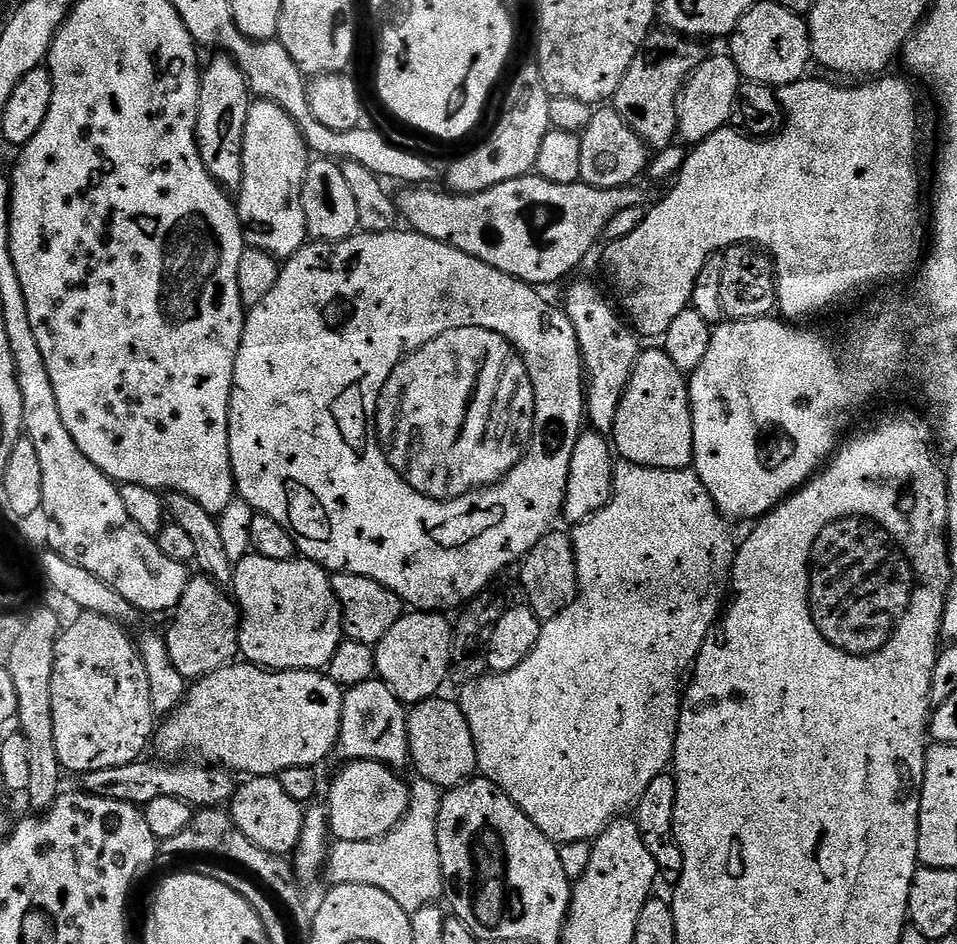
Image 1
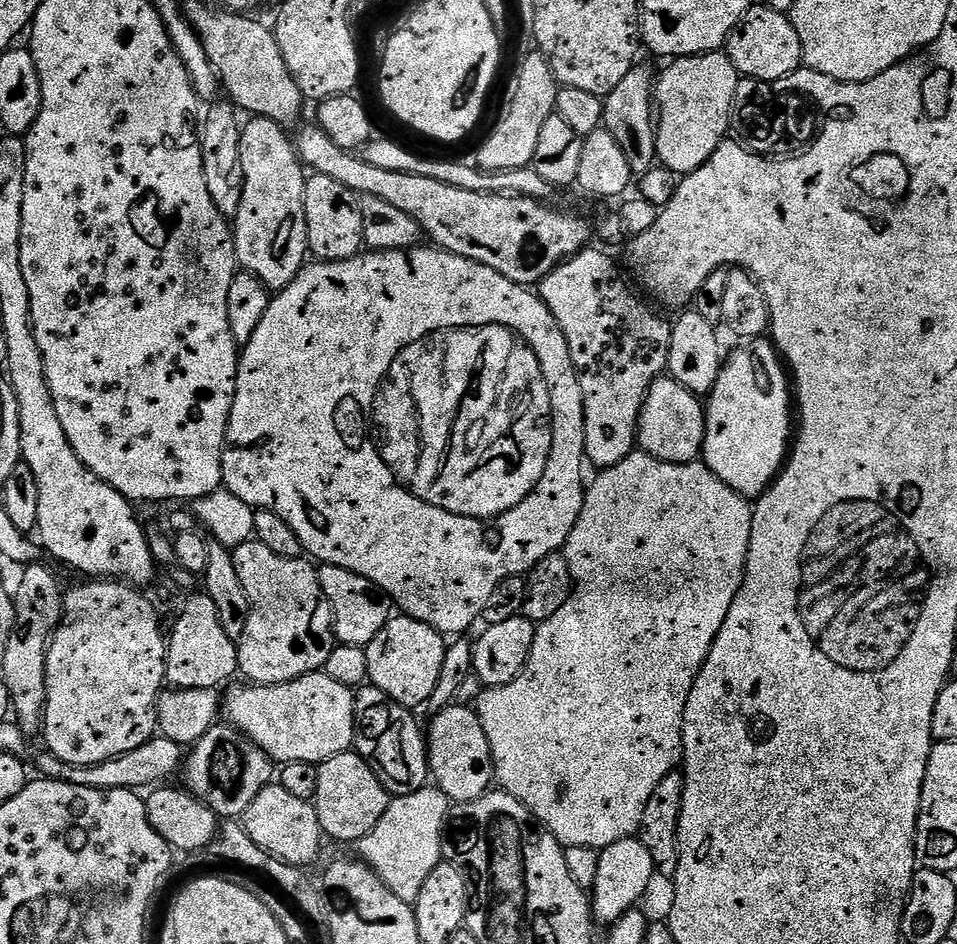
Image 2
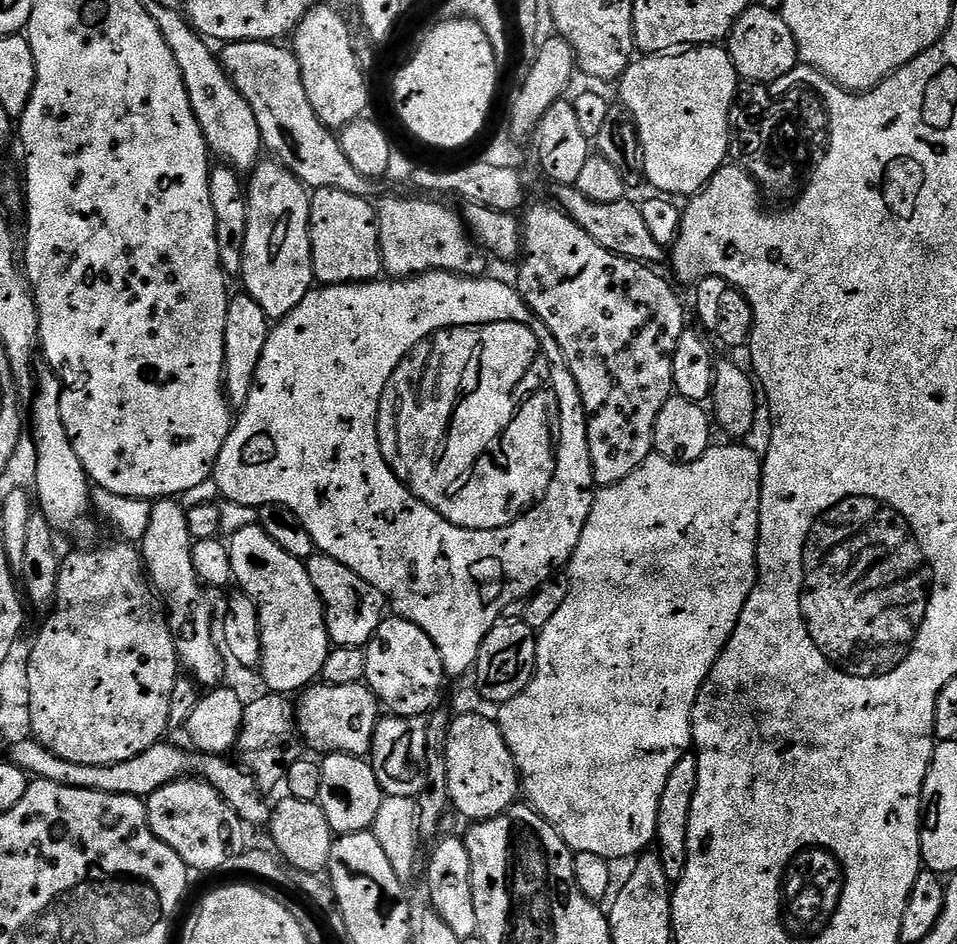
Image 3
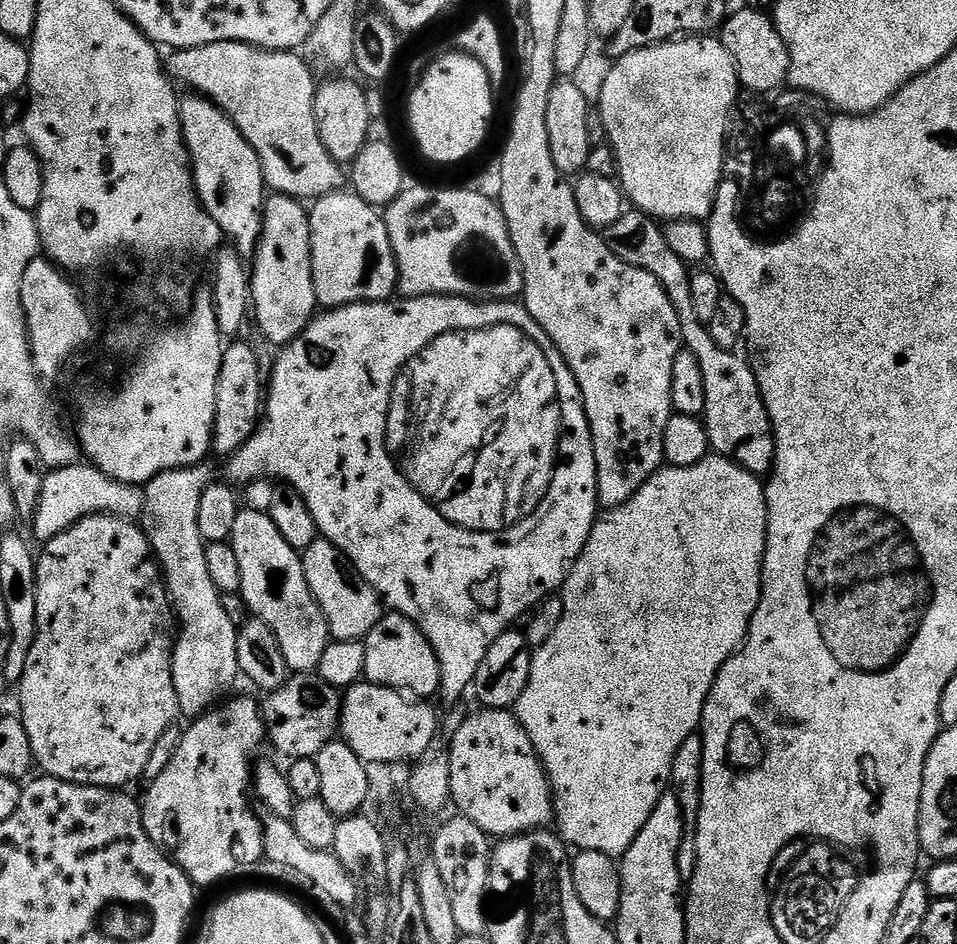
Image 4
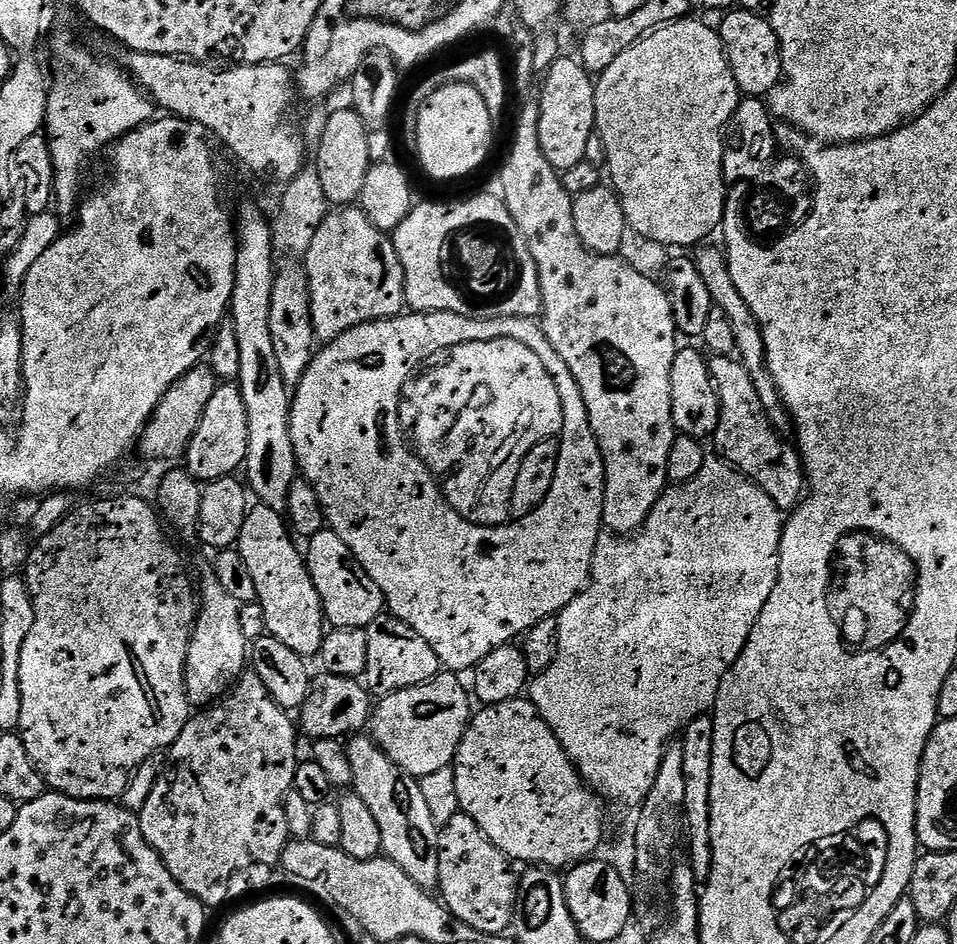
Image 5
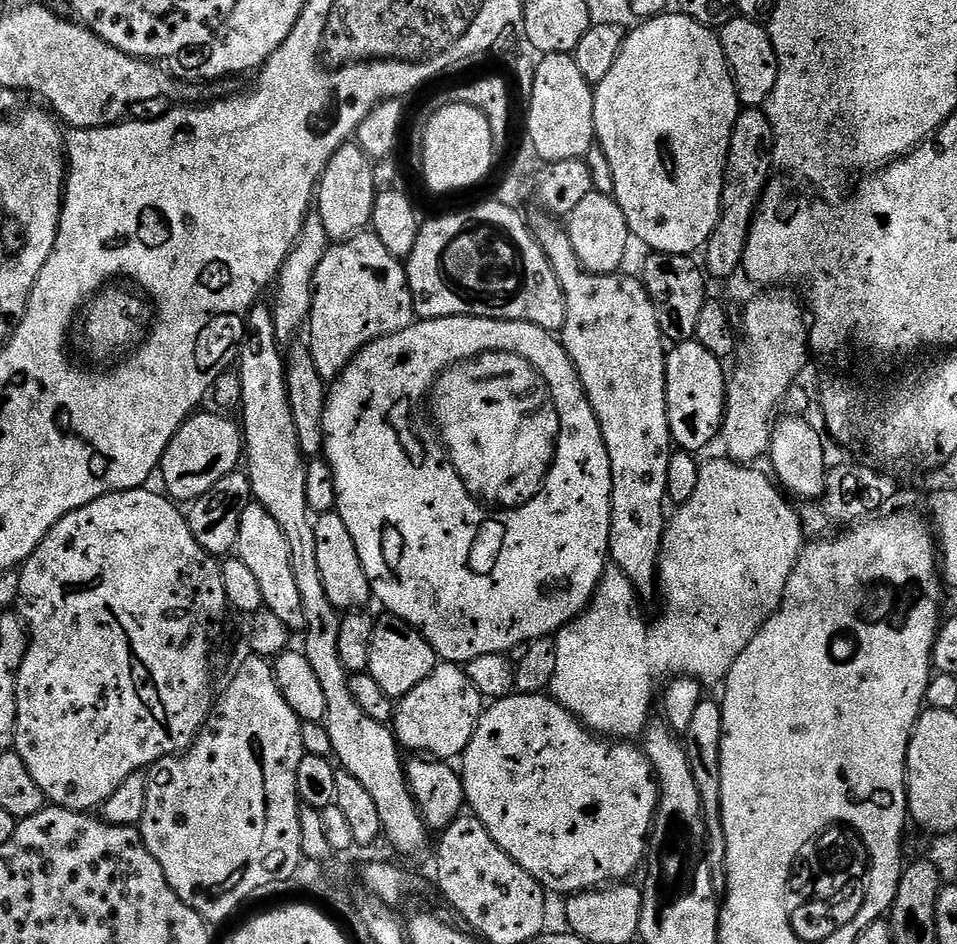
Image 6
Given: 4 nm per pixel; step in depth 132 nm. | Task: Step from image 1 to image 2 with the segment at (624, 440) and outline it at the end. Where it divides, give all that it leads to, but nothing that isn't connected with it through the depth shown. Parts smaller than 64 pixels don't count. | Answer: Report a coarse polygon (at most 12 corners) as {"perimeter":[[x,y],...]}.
{"perimeter":[[671,376],[650,386],[639,451],[671,464],[704,451],[701,397]]}

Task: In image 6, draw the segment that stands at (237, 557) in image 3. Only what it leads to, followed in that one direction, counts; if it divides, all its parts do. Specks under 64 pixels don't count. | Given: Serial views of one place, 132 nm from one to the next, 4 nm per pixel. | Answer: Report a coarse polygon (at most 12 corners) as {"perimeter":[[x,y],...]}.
{"perimeter":[[270,510],[242,513],[234,552],[288,628],[304,622],[290,546]]}

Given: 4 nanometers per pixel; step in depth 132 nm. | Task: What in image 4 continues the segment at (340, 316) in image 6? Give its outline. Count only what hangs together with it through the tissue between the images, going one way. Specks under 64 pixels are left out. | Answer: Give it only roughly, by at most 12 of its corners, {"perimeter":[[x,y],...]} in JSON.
{"perimeter":[[352,190],[311,205],[321,309],[379,304],[400,271],[384,217]]}

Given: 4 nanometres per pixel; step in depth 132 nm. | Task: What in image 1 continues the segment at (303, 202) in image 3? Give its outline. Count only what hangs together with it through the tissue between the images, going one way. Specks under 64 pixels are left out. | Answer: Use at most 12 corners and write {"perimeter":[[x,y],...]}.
{"perimeter":[[253,99],[238,190],[247,247],[287,258],[309,239],[308,144]]}

